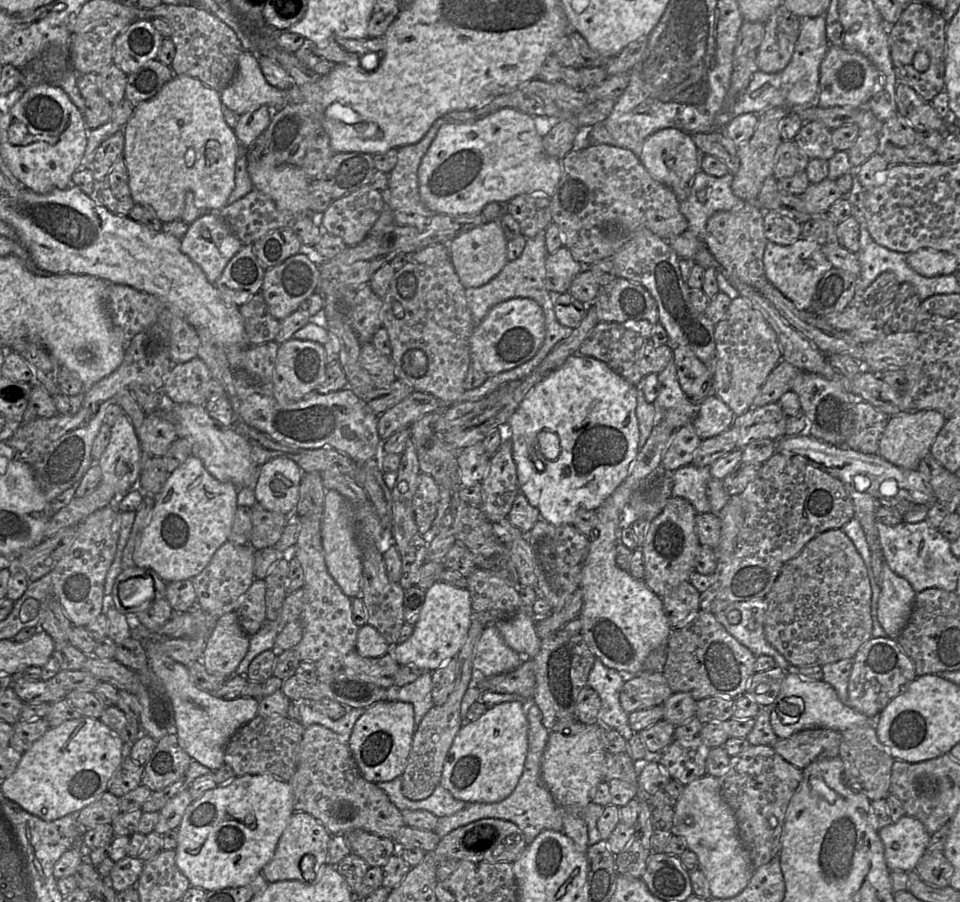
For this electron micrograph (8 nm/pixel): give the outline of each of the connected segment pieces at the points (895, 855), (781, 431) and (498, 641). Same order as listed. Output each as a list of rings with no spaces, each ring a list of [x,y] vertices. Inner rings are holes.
[[[908,815],[878,831],[888,868],[910,872],[926,853],[931,834],[918,819]]]
[[[778,402],[751,407],[744,414],[736,416],[732,425],[738,430],[736,448],[743,449],[757,439],[777,441],[784,437],[787,417]]]
[[[494,624],[485,626],[474,649],[473,671],[477,677],[492,677],[516,670],[523,662],[517,652],[508,647]]]

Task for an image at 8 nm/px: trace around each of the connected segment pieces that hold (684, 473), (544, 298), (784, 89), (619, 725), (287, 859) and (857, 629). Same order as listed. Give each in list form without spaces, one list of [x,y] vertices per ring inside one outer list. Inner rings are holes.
[[[692,463],[683,466],[672,472],[672,496],[688,500],[697,513],[708,513],[711,506],[706,495],[706,487],[711,478],[710,466],[698,467]]]
[[[540,231],[536,236],[527,238],[521,255],[513,261],[507,261],[502,270],[488,283],[476,288],[465,288],[465,297],[471,311],[474,329],[491,308],[497,304],[513,298],[530,298],[535,300],[542,308],[545,317],[545,338],[537,353],[529,360],[529,363],[539,365],[553,347],[561,340],[571,335],[573,329],[561,325],[555,315],[550,291],[545,285],[546,257],[548,255],[545,245],[545,231]]]
[[[825,13],[819,16],[805,16],[800,19],[799,35],[794,46],[794,51],[787,66],[780,72],[766,73],[757,70],[752,76],[755,79],[751,87],[747,87],[748,92],[753,97],[761,93],[758,99],[765,99],[770,107],[792,108],[795,105],[813,104],[818,105],[819,89],[819,67],[824,58],[829,42],[826,34],[826,16]],[[759,86],[760,90],[755,90]]]
[[[596,658],[587,680],[587,686],[594,689],[601,700],[599,724],[605,729],[618,731],[626,741],[634,732],[629,726],[629,714],[620,704],[620,691],[628,680],[628,676],[635,675],[608,668]]]
[[[294,812],[289,824],[279,838],[275,853],[263,869],[262,874],[269,882],[282,880],[298,880],[301,882],[313,882],[323,864],[327,863],[328,846],[332,838],[329,831],[306,812]]]
[[[842,529],[827,530],[811,539],[796,557],[783,565],[765,596],[768,602],[765,638],[793,669],[853,659],[860,646],[872,637],[871,596],[866,565],[851,539]]]

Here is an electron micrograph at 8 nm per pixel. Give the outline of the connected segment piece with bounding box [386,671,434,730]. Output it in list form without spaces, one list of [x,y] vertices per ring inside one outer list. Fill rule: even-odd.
[[[423,671],[412,683],[386,689],[386,701],[407,702],[414,707],[415,730],[426,713],[434,706],[432,700],[432,672]]]

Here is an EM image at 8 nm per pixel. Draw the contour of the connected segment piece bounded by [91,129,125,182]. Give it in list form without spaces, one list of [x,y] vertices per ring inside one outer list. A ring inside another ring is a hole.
[[[120,130],[106,139],[97,149],[91,171],[96,182],[106,181],[114,164],[123,158],[125,135]]]

